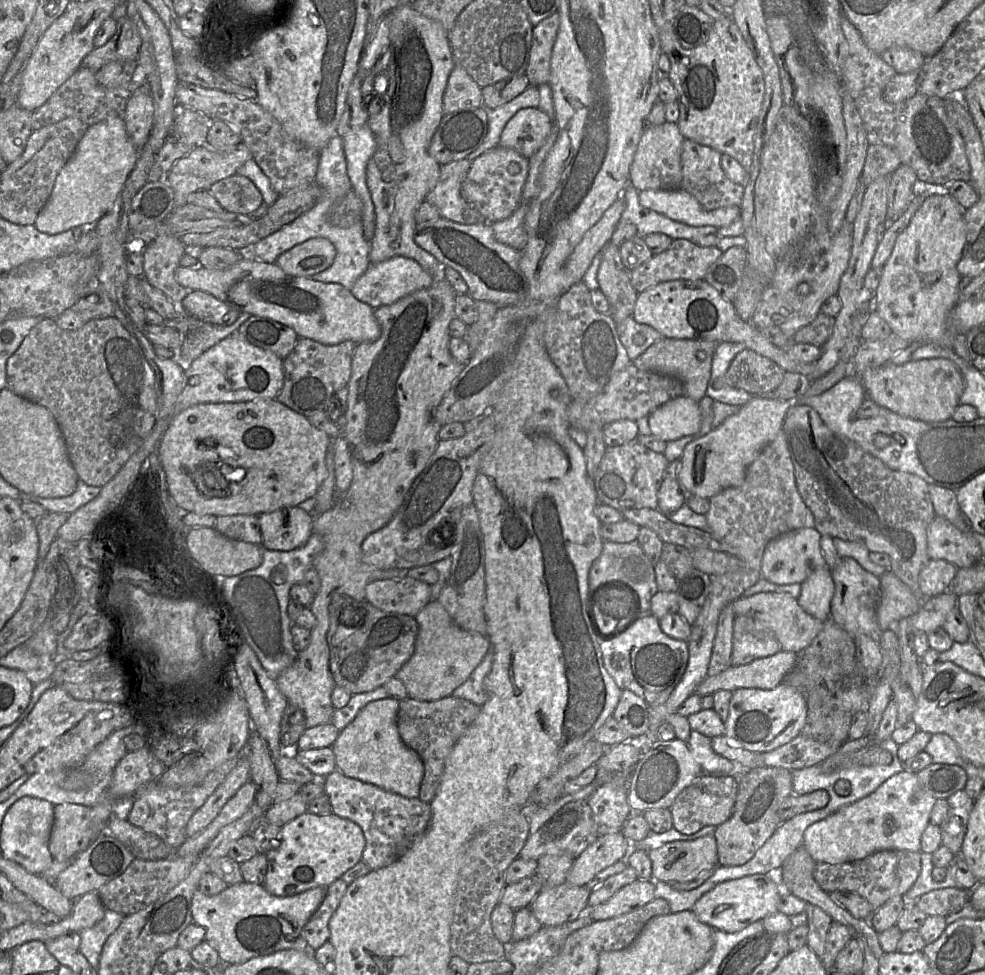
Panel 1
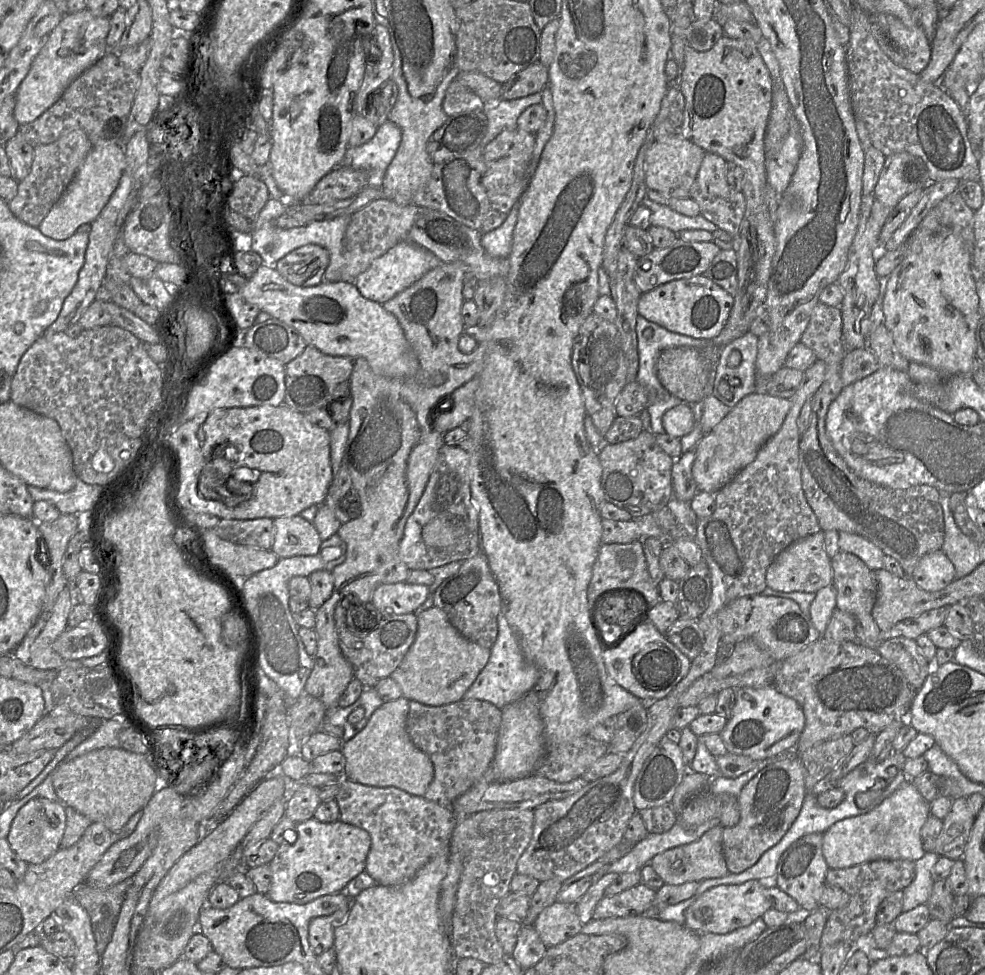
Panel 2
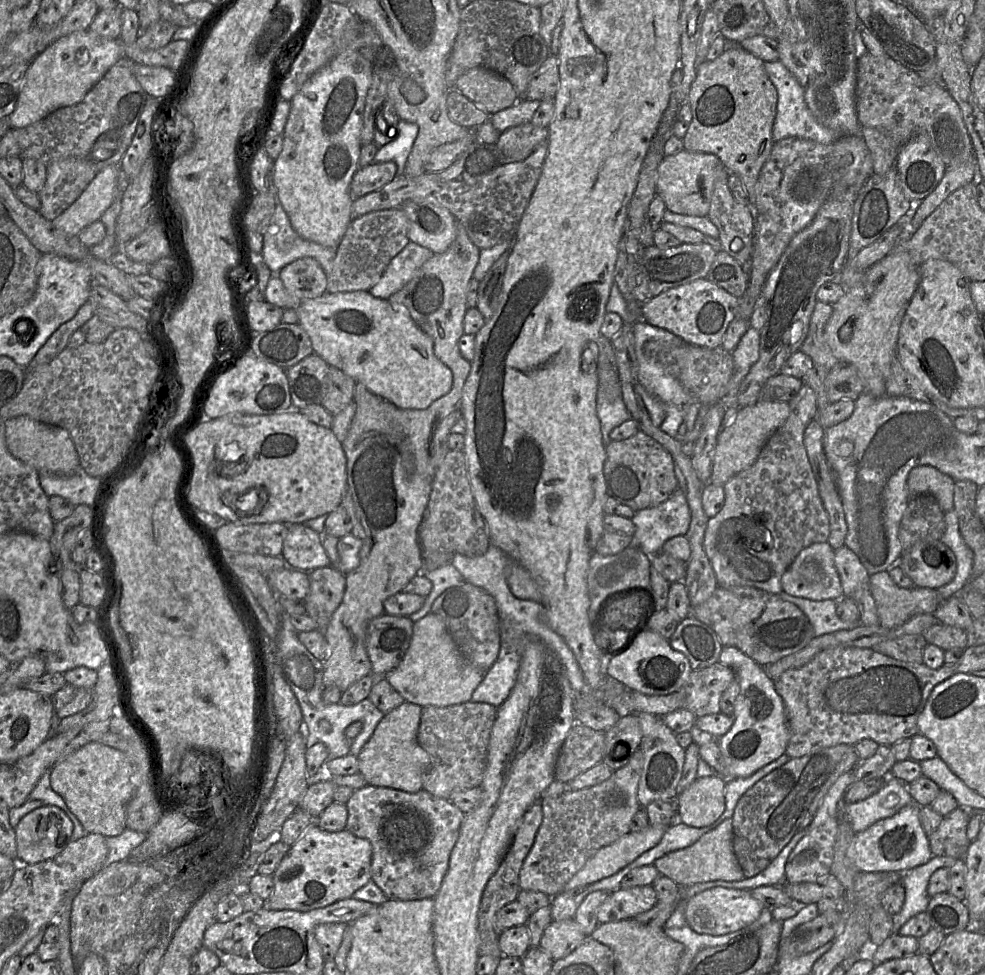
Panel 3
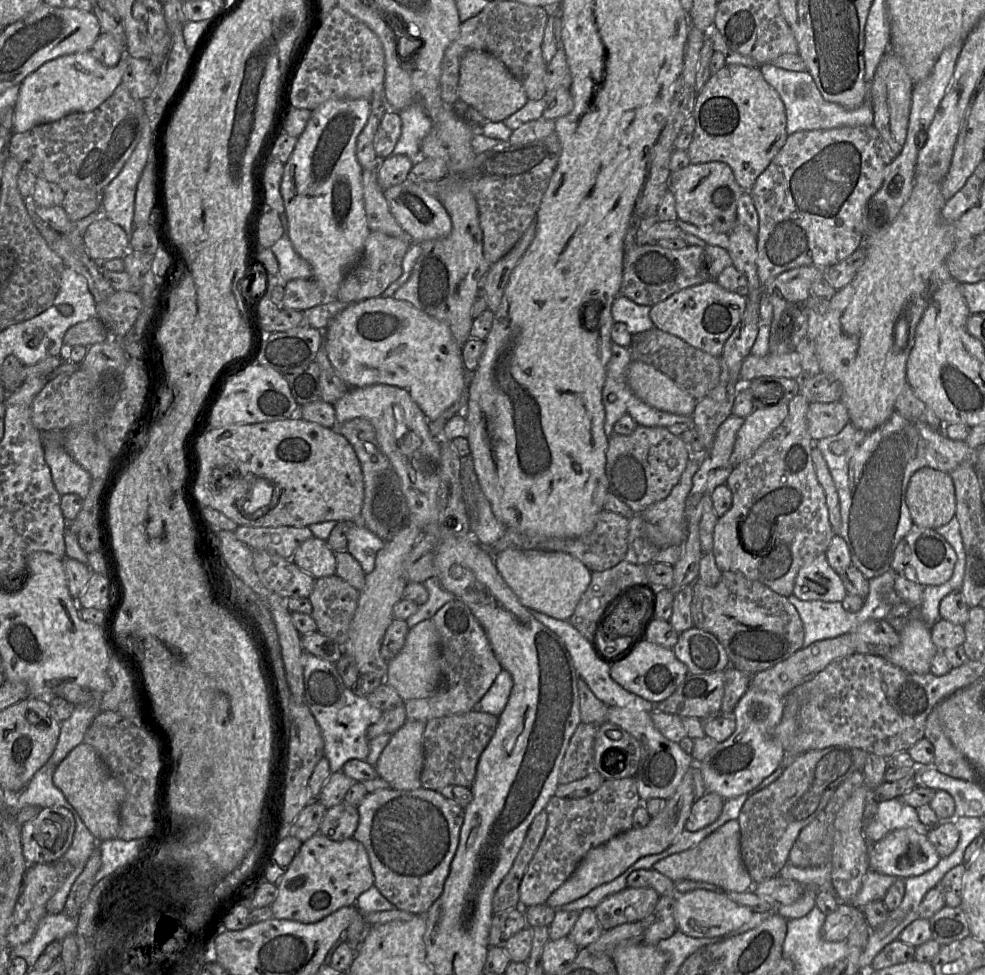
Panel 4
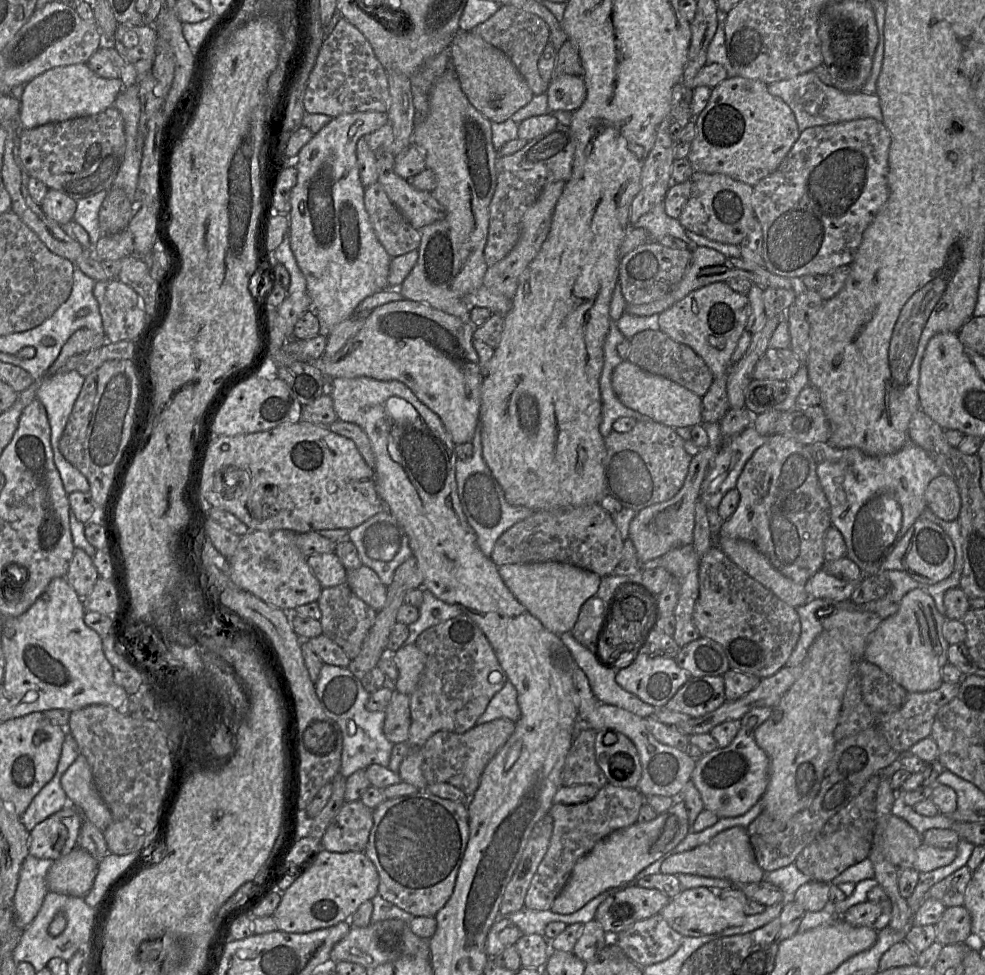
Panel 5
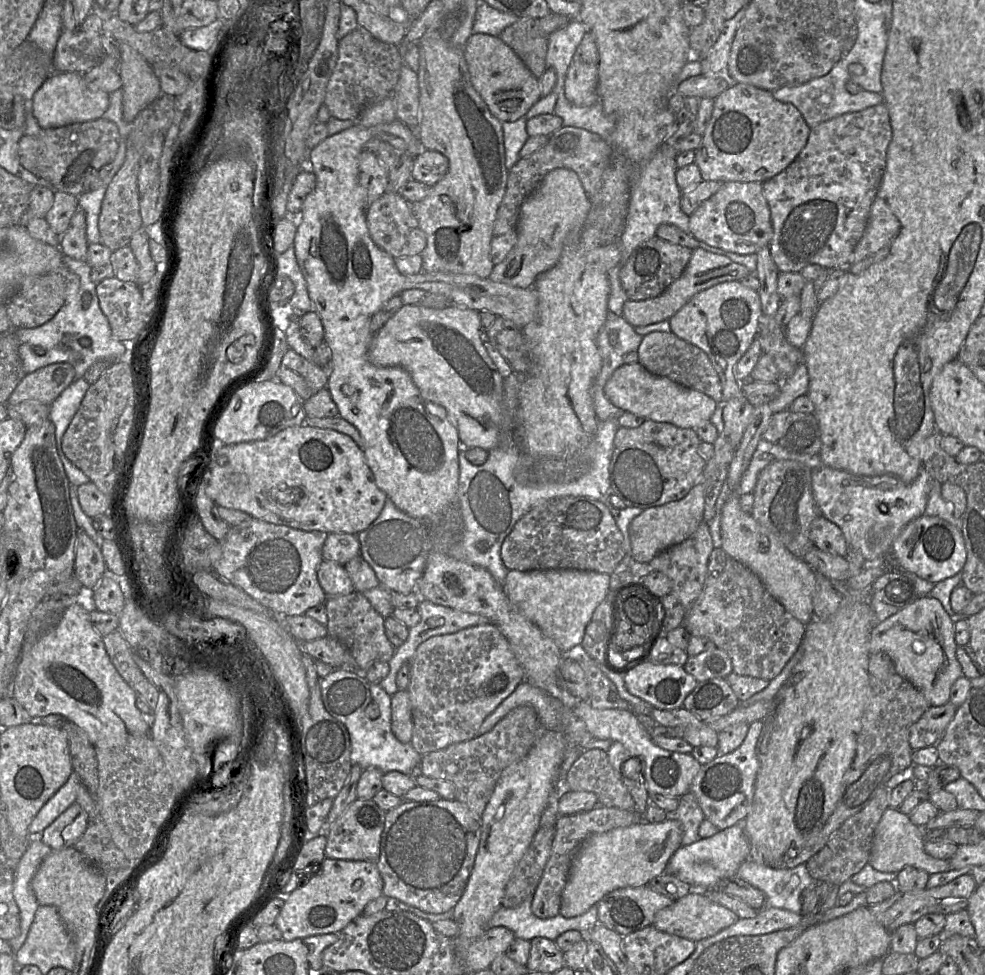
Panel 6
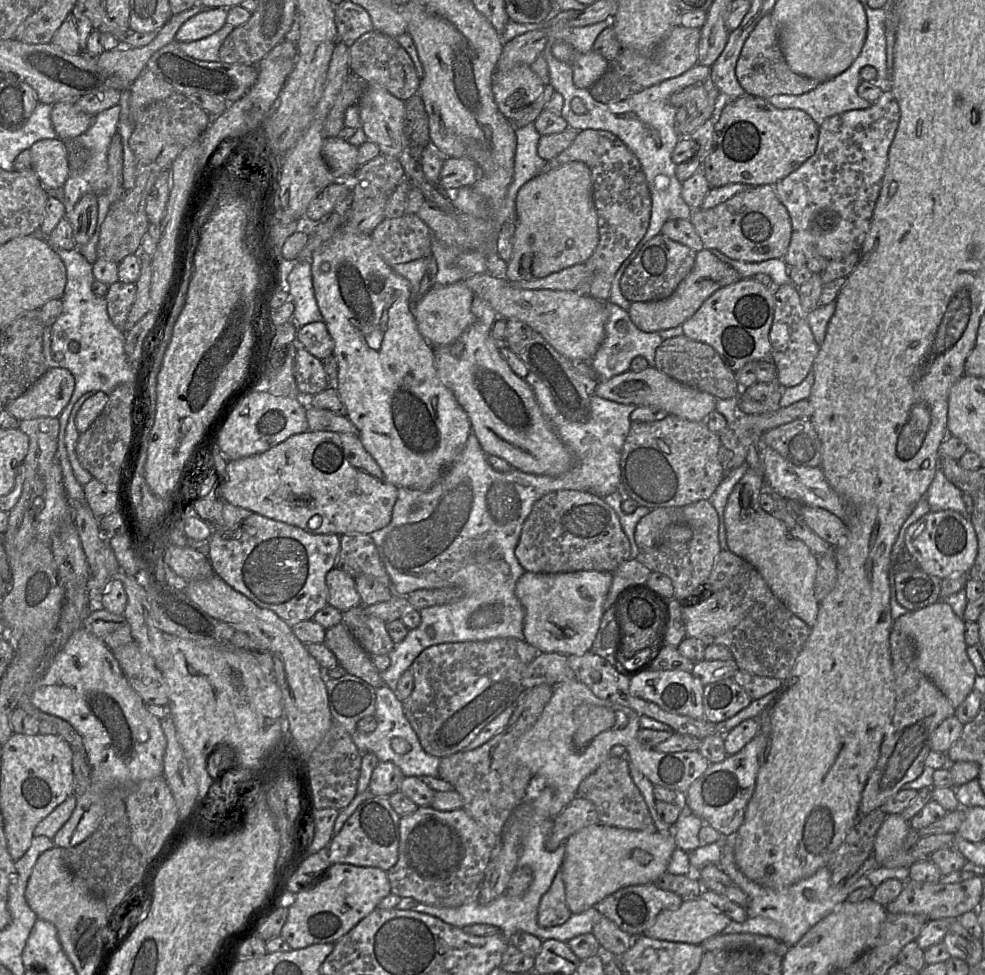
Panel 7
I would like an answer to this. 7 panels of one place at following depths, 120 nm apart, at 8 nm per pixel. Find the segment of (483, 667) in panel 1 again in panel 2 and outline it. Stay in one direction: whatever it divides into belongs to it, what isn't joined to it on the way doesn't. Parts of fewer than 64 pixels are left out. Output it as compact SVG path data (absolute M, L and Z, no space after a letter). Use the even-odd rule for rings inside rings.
M502 600L502 609L498 615L498 636L491 648L489 661L470 688L465 692L462 699L484 700L492 703L501 710L509 703L518 700L526 693L532 691L539 677L539 669L526 660L517 637L508 624Z

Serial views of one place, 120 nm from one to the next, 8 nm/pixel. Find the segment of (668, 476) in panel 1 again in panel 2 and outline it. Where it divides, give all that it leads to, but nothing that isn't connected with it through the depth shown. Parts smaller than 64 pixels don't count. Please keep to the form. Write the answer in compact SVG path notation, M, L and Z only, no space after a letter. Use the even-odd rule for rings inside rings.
M692 449L673 460L671 468L673 498L690 502L698 492L698 486L692 474L695 457L695 449Z

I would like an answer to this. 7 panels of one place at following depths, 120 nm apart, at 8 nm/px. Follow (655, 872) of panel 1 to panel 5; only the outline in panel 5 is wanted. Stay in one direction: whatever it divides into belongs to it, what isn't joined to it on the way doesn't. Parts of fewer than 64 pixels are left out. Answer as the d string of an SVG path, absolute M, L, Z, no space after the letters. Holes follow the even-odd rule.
M742 826L726 829L714 836L706 844L668 857L662 862L660 873L670 875L691 874L726 879L733 886L757 883L765 875L765 872L756 861L747 830Z

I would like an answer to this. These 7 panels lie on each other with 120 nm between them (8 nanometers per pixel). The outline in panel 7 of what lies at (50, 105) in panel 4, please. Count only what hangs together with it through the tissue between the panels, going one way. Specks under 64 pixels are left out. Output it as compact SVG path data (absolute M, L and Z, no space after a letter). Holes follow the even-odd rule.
M59 102L52 105L52 125L62 140L72 140L83 134L94 123L95 117L80 111L74 103Z

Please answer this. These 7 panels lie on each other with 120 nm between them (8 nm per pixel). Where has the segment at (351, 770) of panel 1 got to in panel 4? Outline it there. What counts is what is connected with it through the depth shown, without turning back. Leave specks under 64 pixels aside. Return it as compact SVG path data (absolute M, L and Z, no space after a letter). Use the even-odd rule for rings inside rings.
M406 721L390 736L381 752L374 767L378 777L385 780L390 789L412 791L421 788L425 724L422 721Z

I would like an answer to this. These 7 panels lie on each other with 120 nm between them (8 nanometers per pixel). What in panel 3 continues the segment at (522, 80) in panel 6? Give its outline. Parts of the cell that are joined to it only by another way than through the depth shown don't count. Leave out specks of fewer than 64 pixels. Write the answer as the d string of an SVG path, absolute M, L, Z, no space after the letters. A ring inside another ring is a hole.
M474 67L464 72L456 81L456 89L489 113L489 117L520 100L510 81L484 67Z

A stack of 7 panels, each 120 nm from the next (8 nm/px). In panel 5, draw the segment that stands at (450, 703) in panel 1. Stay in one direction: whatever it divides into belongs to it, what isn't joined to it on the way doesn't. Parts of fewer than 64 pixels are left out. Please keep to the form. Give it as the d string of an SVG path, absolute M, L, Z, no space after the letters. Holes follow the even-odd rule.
M499 718L476 724L462 734L445 730L434 733L422 747L422 772L428 785L449 783L471 798L479 787L485 767L506 744L514 730L514 721Z

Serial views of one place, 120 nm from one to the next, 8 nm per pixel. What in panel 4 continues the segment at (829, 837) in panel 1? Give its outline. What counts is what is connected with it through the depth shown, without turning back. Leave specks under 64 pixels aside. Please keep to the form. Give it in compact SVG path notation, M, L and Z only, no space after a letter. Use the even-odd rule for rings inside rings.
M903 828L891 831L882 839L868 843L868 864L875 872L906 879L921 875L934 868L941 857L928 840L926 834L913 828Z

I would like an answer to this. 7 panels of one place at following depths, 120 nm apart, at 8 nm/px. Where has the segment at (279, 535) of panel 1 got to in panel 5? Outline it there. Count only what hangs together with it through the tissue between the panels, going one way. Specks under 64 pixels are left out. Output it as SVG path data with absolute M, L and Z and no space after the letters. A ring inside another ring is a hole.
M335 553L311 555L307 558L307 564L322 588L346 584L346 569Z

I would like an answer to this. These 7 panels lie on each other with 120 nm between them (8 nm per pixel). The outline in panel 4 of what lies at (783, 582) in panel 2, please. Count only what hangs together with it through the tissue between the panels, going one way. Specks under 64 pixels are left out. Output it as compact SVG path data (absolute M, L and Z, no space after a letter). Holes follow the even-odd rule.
M826 553L802 566L796 576L793 595L802 601L842 602L847 591L831 568Z

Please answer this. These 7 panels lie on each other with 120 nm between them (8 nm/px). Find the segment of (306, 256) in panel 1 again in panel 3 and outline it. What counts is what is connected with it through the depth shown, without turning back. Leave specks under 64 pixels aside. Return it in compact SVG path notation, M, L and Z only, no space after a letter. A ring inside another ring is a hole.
M312 257L295 260L278 273L285 289L301 300L318 298L326 293L326 272Z

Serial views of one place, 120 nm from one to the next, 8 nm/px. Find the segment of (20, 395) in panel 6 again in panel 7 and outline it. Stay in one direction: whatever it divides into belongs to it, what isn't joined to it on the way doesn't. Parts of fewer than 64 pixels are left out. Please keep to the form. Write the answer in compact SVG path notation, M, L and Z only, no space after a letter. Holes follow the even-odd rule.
M51 368L6 409L19 421L58 418L69 403L75 388L74 375L65 368Z

